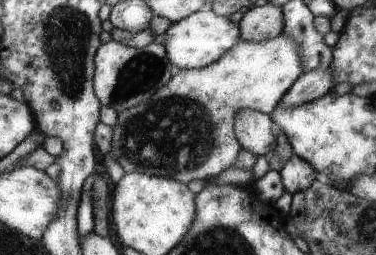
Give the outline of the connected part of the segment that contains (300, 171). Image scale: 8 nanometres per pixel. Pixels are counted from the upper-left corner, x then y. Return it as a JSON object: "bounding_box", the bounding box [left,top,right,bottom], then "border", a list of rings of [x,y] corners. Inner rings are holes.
{"bounding_box":[278,154,316,195],"border":[[[291,154],[278,173],[285,191],[293,195],[296,191],[307,190],[312,185],[316,171],[308,161]]]}

